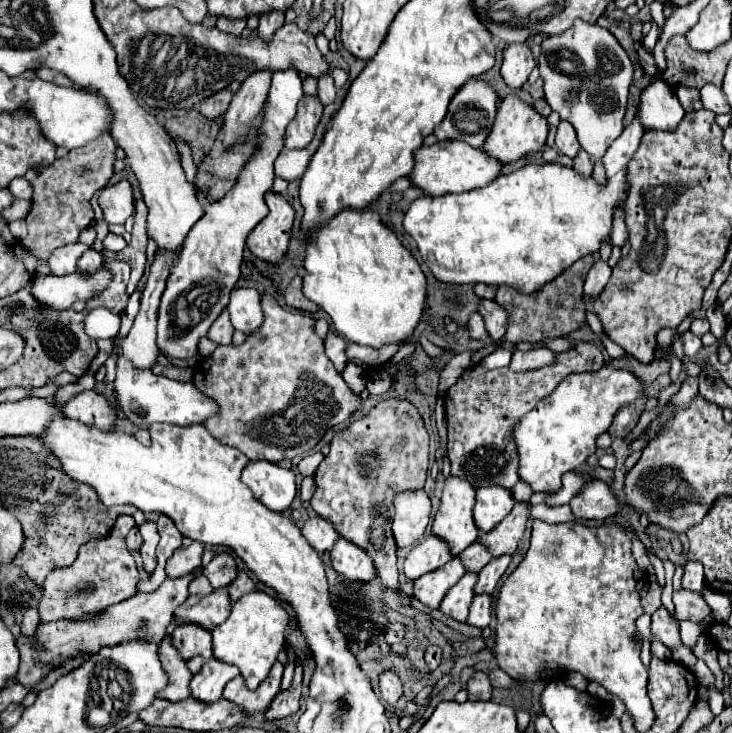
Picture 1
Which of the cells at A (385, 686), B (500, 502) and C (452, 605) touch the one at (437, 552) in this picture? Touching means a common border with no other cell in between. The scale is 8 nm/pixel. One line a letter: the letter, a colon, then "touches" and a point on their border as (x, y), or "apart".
A: apart
B: apart
C: apart

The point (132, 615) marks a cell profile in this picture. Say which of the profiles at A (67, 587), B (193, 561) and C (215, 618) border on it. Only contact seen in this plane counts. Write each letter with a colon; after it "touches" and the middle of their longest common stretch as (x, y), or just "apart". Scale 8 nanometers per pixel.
A: touches (113, 604)
B: touches (180, 576)
C: touches (180, 605)

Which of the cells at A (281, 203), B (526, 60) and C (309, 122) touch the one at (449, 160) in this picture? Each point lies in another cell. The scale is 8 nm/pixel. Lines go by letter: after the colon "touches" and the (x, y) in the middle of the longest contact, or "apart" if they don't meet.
A: apart
B: apart
C: apart

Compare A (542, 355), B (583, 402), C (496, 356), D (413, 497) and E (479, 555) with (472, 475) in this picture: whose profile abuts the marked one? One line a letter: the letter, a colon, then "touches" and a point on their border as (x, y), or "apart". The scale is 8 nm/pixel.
A: touches (532, 368)
B: touches (537, 405)
C: touches (491, 369)
D: apart
E: apart

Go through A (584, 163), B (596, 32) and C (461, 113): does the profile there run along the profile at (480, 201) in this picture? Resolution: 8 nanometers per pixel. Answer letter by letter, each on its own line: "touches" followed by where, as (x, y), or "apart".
A: touches (578, 174)
B: touches (597, 183)
C: apart

